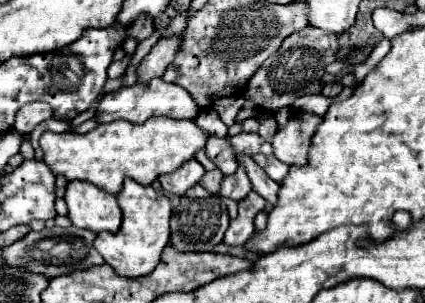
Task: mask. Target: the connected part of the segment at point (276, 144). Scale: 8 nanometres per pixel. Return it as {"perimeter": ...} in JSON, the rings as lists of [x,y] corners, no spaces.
{"perimeter":[[[300,112],[292,116],[286,126],[278,128],[272,138],[274,156],[288,166],[304,166],[308,160],[308,146],[316,126],[322,122],[320,116]]]}

